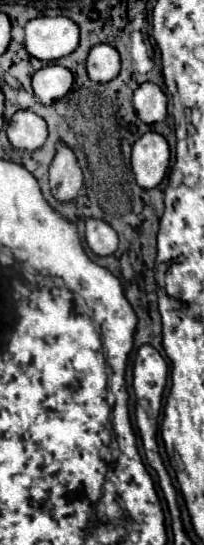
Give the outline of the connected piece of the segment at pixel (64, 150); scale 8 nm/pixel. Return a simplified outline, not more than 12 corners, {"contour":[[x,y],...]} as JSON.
{"contour":[[59,145],[49,167],[55,199],[73,201],[83,173],[69,145]]}

